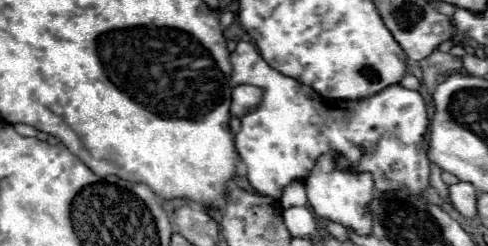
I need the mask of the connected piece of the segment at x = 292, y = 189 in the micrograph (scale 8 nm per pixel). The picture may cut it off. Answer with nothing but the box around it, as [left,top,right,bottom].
[281,180,307,208]

